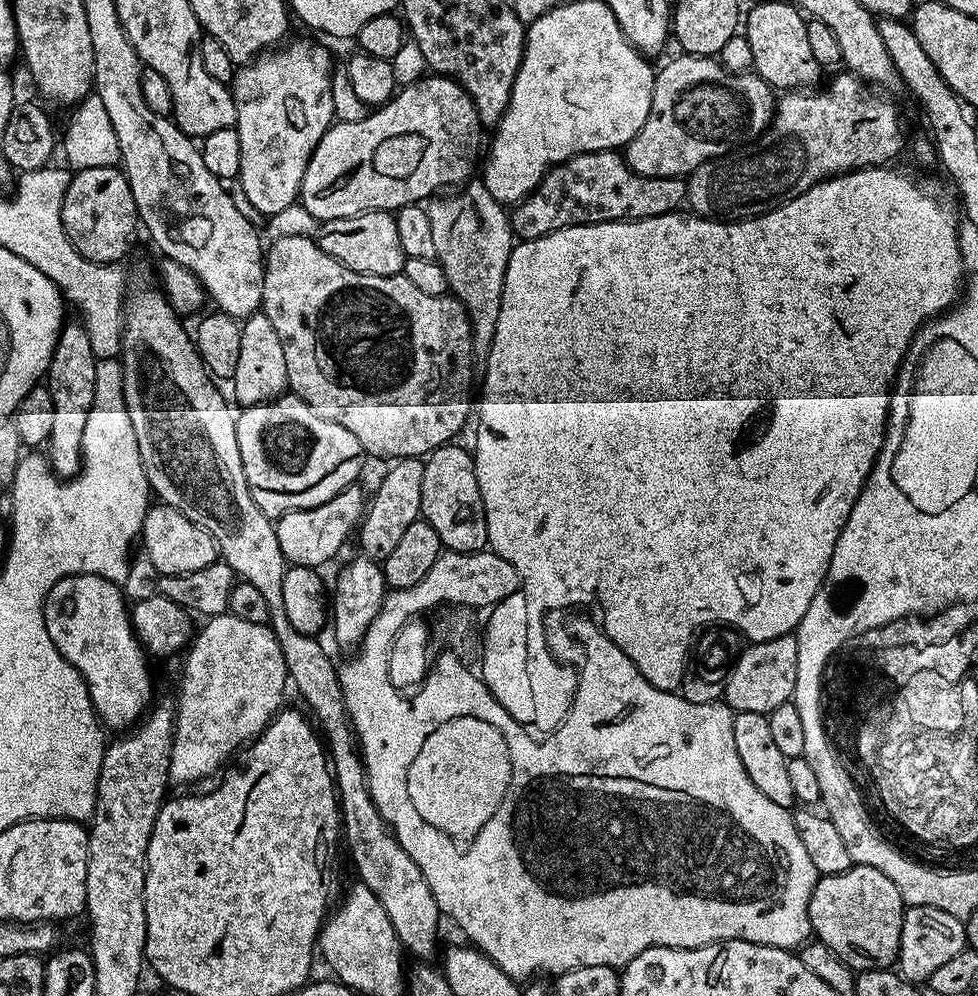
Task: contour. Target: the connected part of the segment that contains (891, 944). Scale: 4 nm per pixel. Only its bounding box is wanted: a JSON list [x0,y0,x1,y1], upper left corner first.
[808,864,905,973]

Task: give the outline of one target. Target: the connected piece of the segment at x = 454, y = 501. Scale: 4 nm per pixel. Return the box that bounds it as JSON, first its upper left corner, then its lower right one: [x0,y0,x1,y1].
[420,443,488,552]

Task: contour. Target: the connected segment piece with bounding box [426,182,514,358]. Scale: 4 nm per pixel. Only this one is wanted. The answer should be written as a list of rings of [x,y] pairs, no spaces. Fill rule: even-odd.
[[[482,182],[472,183],[465,183],[451,194],[429,199],[426,207],[434,233],[436,259],[446,270],[449,293],[463,304],[470,318],[473,353],[484,358],[492,348],[494,330],[498,330],[498,310],[502,310],[502,290],[514,233],[505,205],[499,204]]]

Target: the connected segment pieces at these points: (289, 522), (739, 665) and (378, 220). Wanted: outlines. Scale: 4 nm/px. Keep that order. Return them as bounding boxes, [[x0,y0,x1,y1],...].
[[275,483,365,567],[722,635,798,718],[314,211,406,276]]

